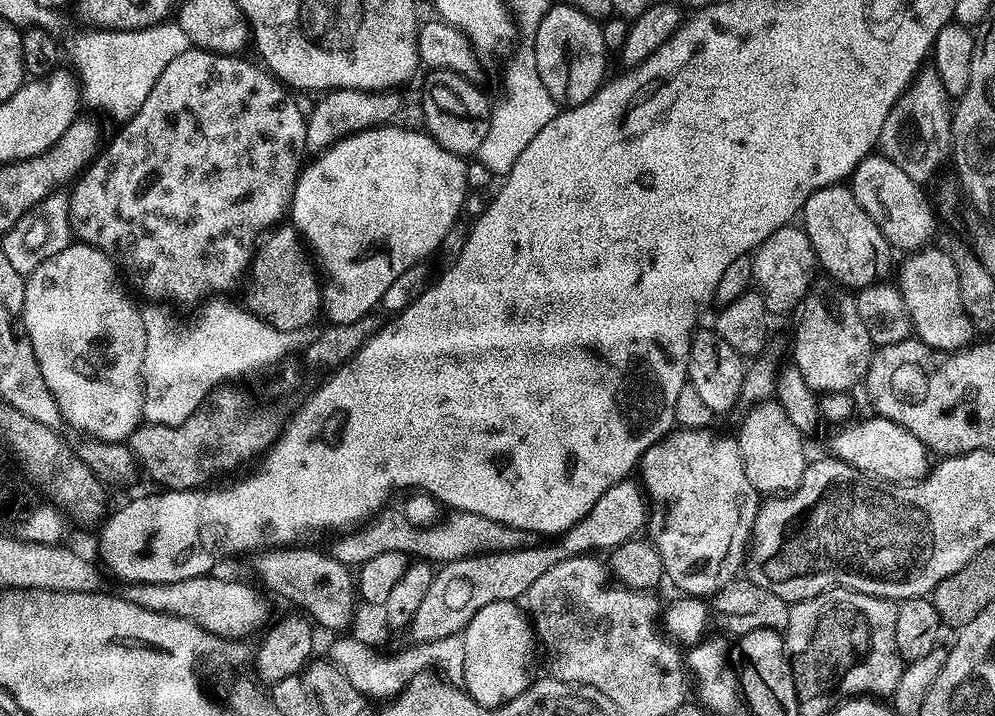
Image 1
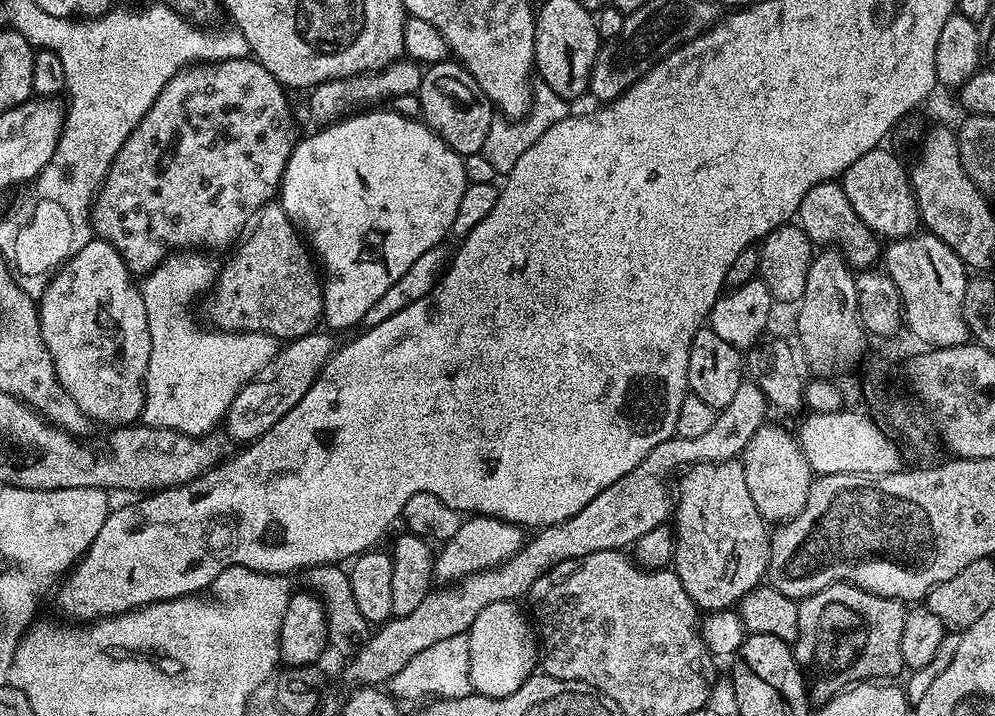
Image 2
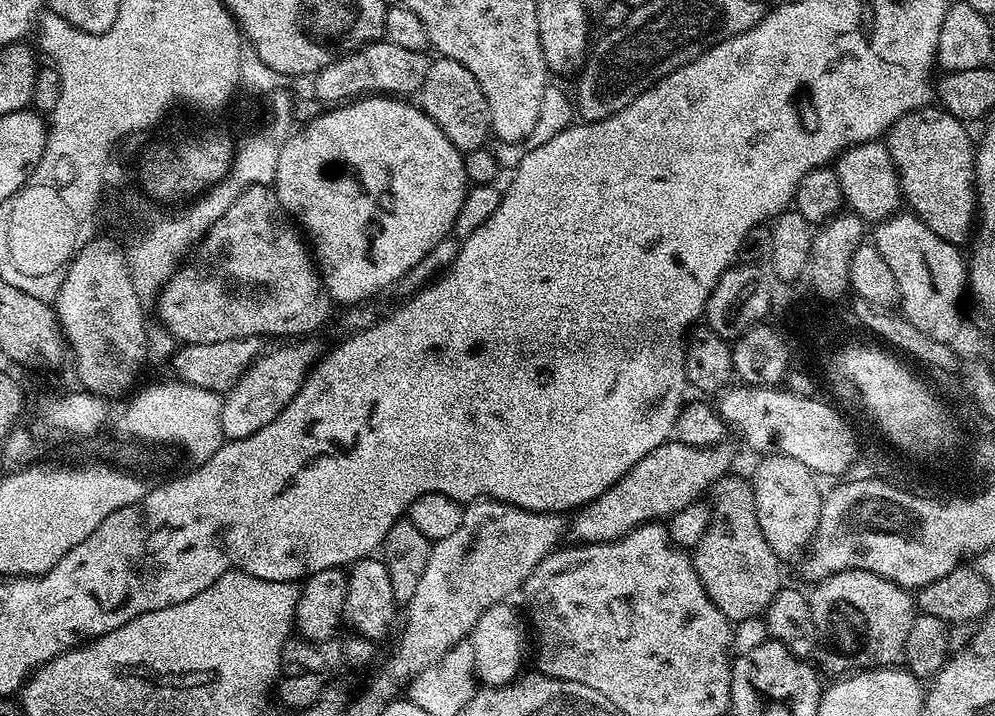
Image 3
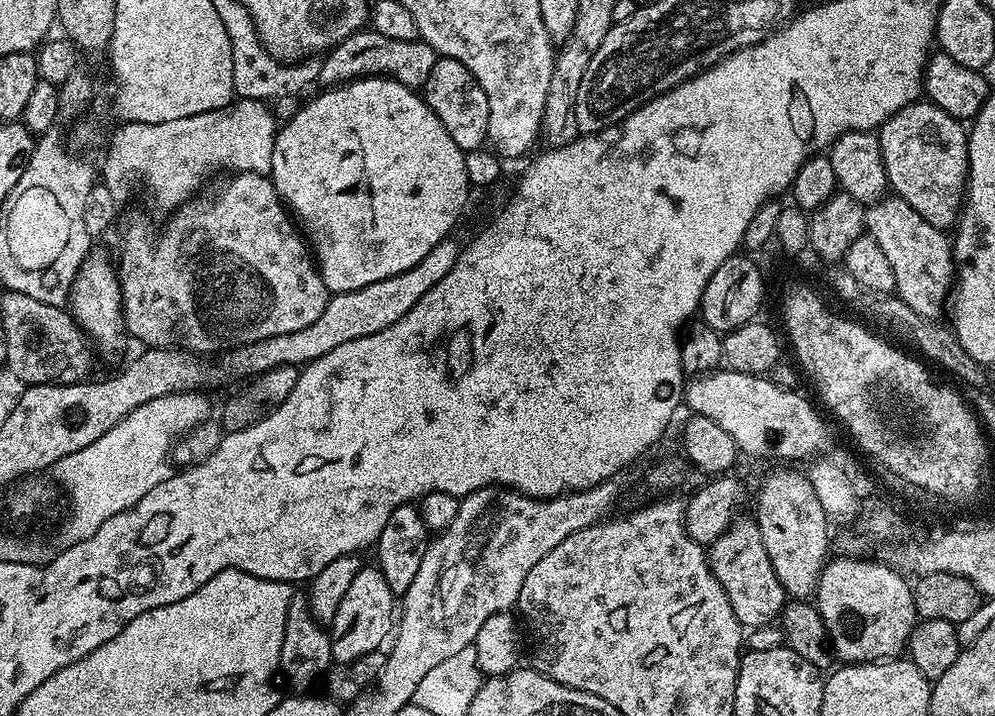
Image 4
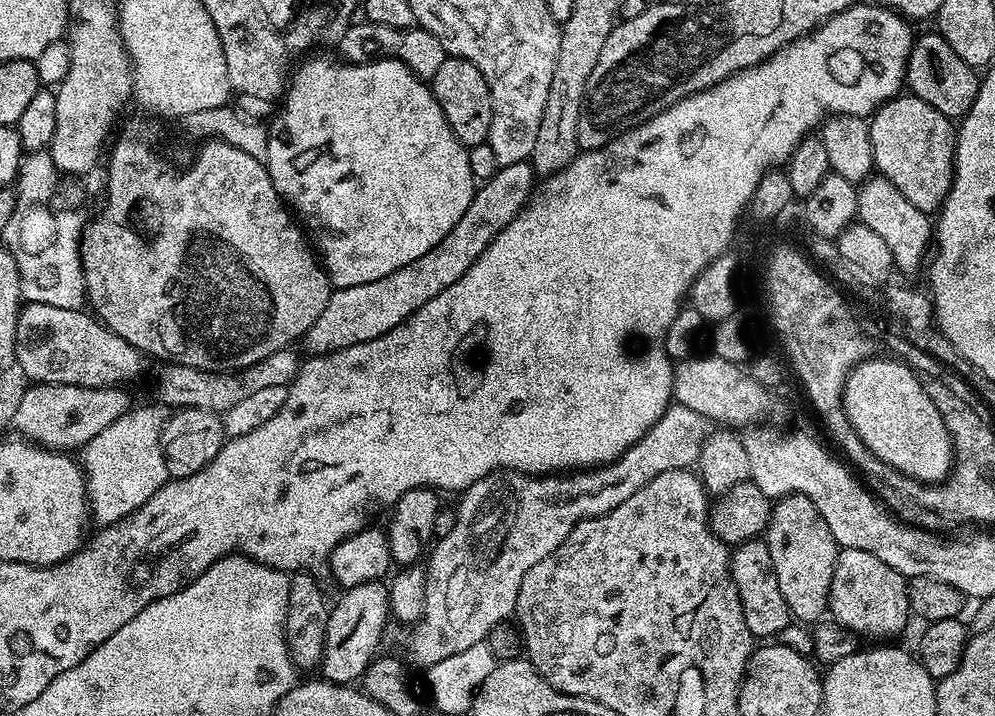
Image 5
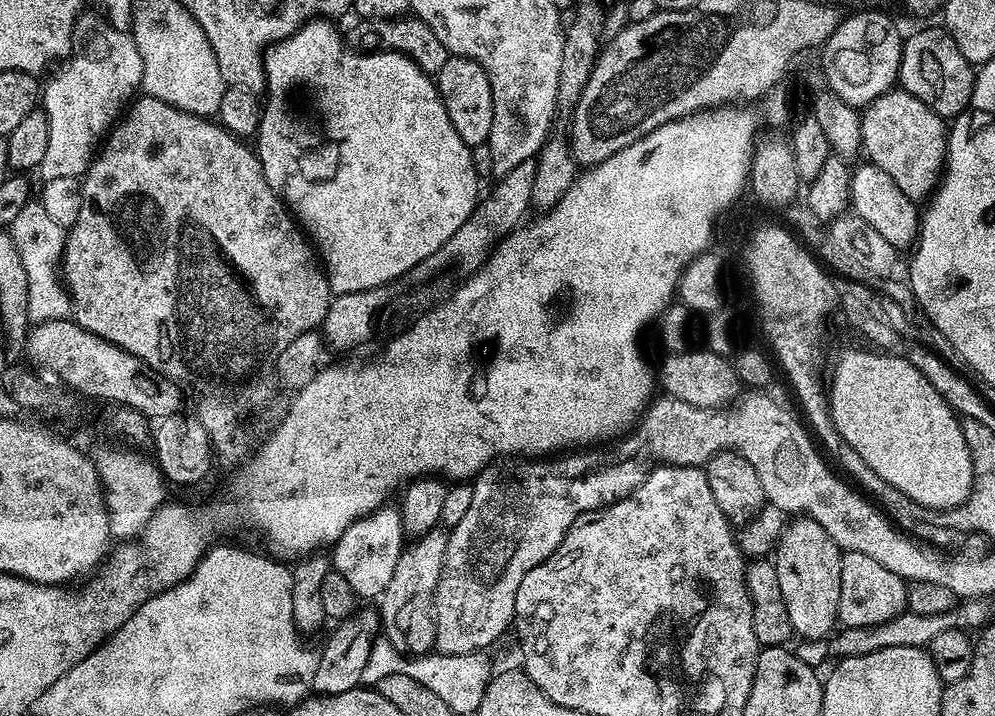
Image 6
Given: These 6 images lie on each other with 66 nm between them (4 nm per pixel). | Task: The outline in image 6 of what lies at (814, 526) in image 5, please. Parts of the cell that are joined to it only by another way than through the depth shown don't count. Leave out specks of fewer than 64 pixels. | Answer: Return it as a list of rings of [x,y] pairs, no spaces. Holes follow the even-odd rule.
[[[792,518],[785,523],[784,533],[776,543],[774,563],[793,633],[801,641],[823,641],[827,632],[837,627],[840,615],[842,550],[834,538],[830,538],[830,534],[818,526],[818,522],[807,518]]]

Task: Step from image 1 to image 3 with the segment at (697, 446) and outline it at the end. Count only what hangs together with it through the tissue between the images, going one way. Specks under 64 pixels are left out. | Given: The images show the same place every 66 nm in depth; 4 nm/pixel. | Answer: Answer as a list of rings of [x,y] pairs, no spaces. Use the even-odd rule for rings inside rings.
[[[735,474],[721,477],[710,488],[710,519],[708,528],[702,534],[691,553],[692,565],[706,590],[706,594],[722,610],[722,614],[730,622],[759,617],[764,614],[773,598],[779,594],[782,581],[780,581],[781,557],[774,554],[770,542],[762,534],[758,526],[756,503],[752,493],[751,483],[747,479],[739,480]]]

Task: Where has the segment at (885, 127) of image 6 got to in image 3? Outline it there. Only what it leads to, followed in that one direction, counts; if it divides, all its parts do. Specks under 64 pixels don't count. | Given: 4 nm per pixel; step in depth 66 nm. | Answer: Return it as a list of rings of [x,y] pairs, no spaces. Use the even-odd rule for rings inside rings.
[[[925,106],[908,112],[894,122],[886,133],[886,147],[900,179],[900,194],[905,205],[938,238],[957,246],[973,239],[974,225],[978,220],[976,199],[976,148],[974,136],[967,132],[965,121],[954,118],[939,106]]]

